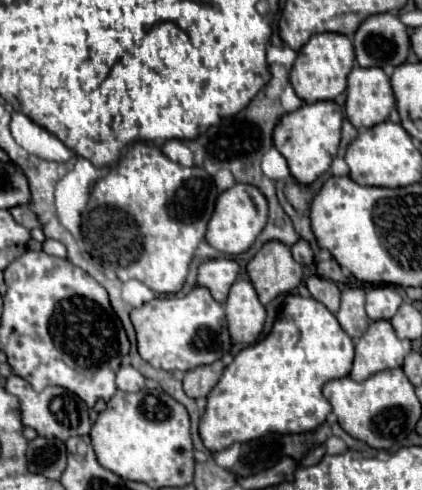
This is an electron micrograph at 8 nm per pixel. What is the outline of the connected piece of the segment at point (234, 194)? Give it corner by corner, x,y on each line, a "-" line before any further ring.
234,184
226,192
222,192
216,200
214,214
206,230
206,242
224,254
242,254
254,244
256,236
266,224
266,218
268,218
268,204
262,192
248,184

